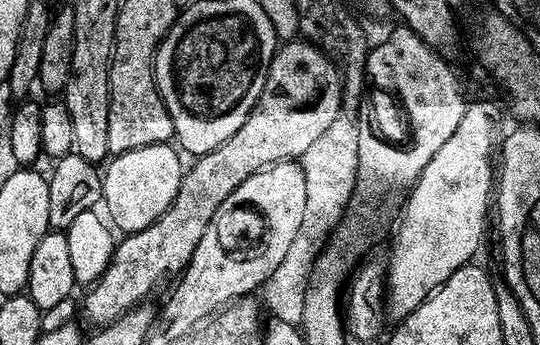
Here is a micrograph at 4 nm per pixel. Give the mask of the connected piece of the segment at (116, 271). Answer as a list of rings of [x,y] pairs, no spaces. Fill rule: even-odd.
[[[293,39],[283,42],[277,48],[276,54],[270,59],[270,67],[266,75],[266,83],[262,87],[262,95],[254,103],[250,115],[246,115],[246,123],[226,139],[214,151],[199,154],[192,166],[183,170],[178,193],[174,195],[174,203],[162,211],[162,215],[150,227],[137,233],[129,233],[119,238],[113,251],[113,257],[105,269],[105,273],[87,290],[89,292],[82,301],[82,317],[92,324],[92,327],[103,327],[118,320],[123,313],[135,309],[137,305],[147,302],[148,296],[163,283],[167,277],[175,278],[183,273],[188,261],[194,255],[194,247],[198,247],[198,239],[202,239],[202,231],[206,231],[206,223],[218,211],[218,203],[238,187],[250,175],[262,171],[279,161],[300,159],[303,152],[312,146],[313,142],[325,132],[326,127],[342,114],[342,98],[344,87],[342,73],[337,62],[329,57],[324,50],[312,44],[307,39]]]

